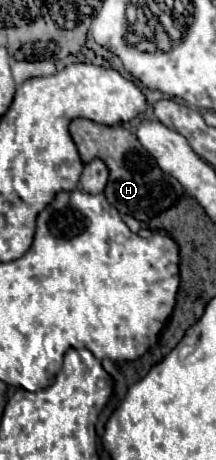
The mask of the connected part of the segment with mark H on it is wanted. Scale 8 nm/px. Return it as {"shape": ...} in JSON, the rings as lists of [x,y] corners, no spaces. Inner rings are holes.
{"shape":[[[76,118],[70,122],[70,136],[76,142],[84,164],[92,158],[100,158],[108,166],[110,178],[104,196],[118,212],[130,214],[140,222],[150,222],[154,216],[174,206],[186,194],[182,184],[162,172],[150,152],[142,148],[136,134],[126,130],[124,126],[102,126],[86,118]]]}

